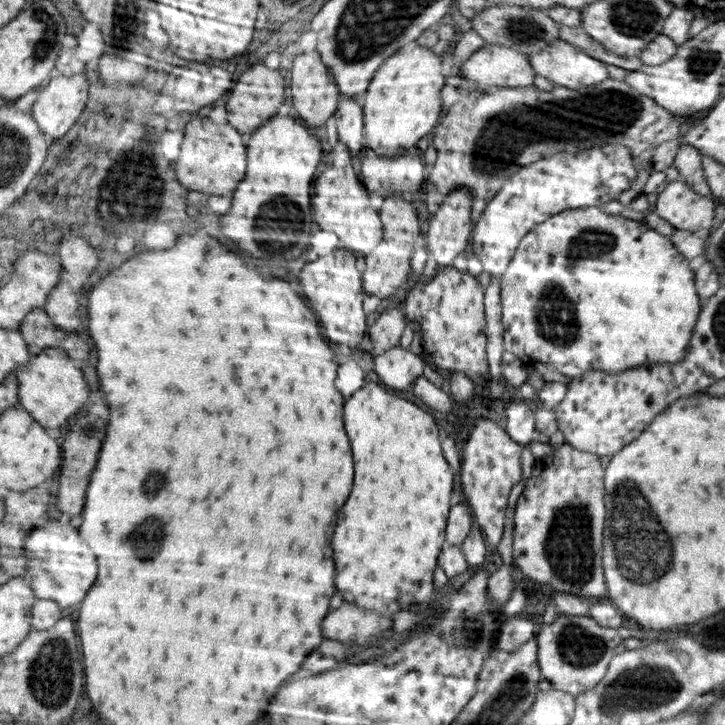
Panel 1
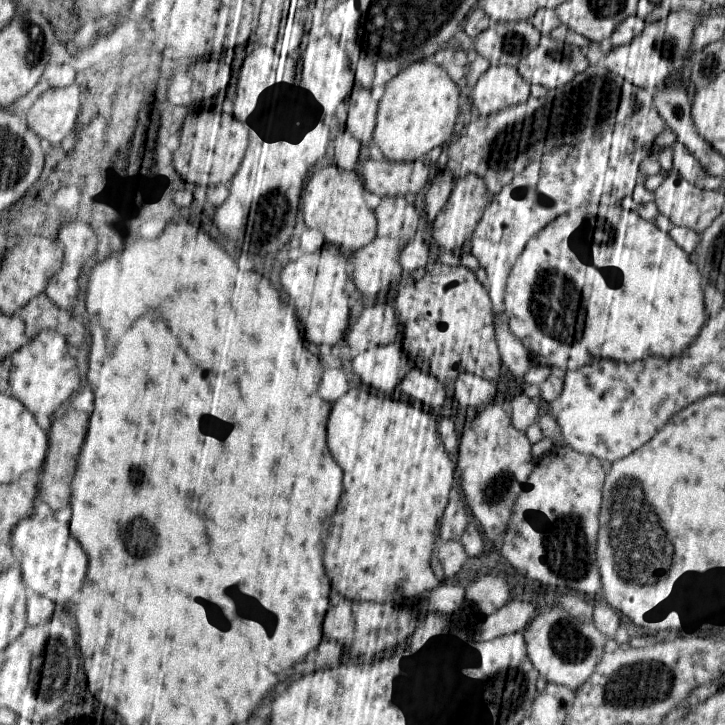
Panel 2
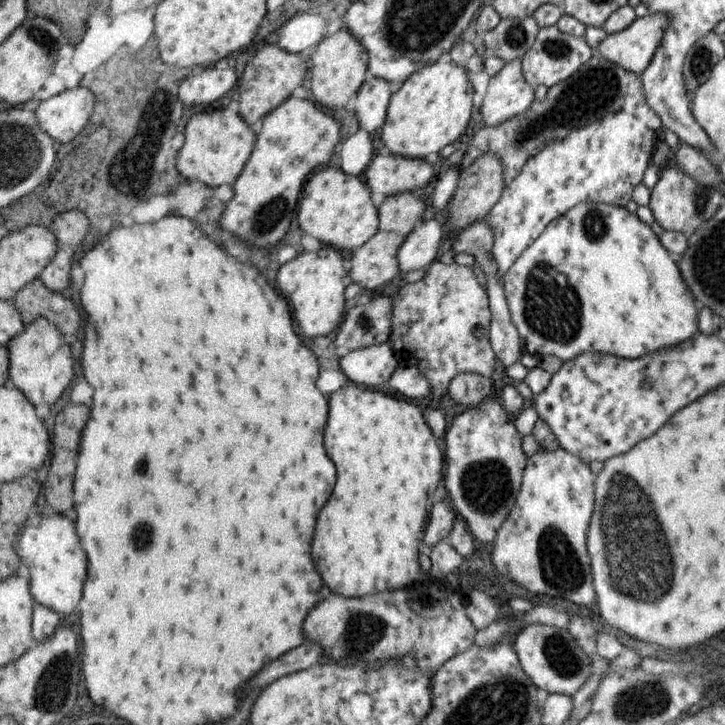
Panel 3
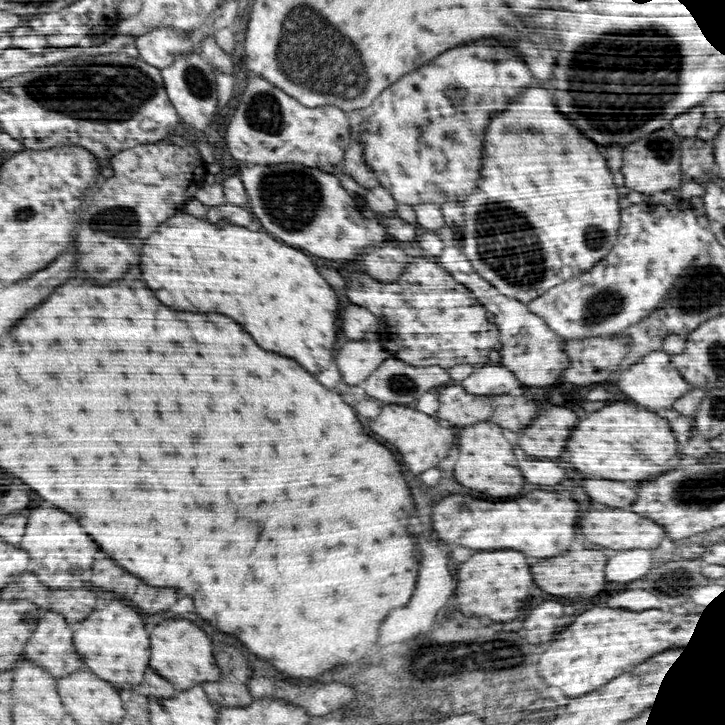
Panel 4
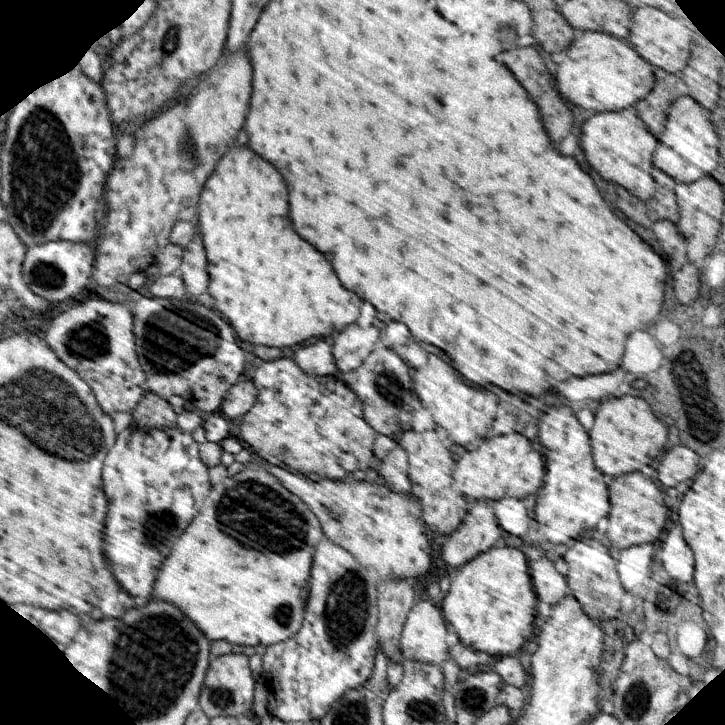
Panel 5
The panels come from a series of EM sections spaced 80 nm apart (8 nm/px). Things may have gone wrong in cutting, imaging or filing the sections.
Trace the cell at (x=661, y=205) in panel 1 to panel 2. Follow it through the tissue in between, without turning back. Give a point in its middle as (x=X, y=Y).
(x=685, y=205)

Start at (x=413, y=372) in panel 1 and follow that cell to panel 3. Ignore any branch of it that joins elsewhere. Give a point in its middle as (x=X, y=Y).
(x=371, y=367)

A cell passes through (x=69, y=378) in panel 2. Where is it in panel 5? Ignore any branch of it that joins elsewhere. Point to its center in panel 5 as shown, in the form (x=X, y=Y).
(x=618, y=147)

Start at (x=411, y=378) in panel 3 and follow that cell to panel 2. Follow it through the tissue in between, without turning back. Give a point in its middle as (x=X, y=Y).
(x=420, y=386)

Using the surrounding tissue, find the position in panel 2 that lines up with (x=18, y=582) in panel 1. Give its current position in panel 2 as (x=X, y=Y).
(x=12, y=579)

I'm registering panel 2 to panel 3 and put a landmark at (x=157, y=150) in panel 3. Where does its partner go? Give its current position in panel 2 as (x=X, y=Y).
(x=154, y=146)

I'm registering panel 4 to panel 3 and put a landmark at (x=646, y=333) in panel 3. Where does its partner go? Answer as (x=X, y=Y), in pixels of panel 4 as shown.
(x=512, y=123)

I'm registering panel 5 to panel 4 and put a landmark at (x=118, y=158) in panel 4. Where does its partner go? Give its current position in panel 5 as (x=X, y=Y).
(x=118, y=170)

